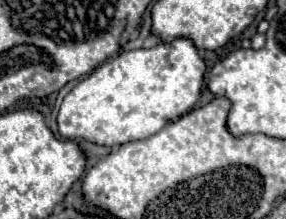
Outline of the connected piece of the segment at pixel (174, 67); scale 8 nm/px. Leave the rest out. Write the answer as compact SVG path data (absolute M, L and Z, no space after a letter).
M175 39L171 43L159 43L153 49L135 49L113 55L91 75L81 79L63 99L57 113L57 127L65 139L83 139L95 145L119 147L129 141L141 141L155 135L167 123L189 113L201 95L205 75L205 63L199 57L195 45L189 39Z

